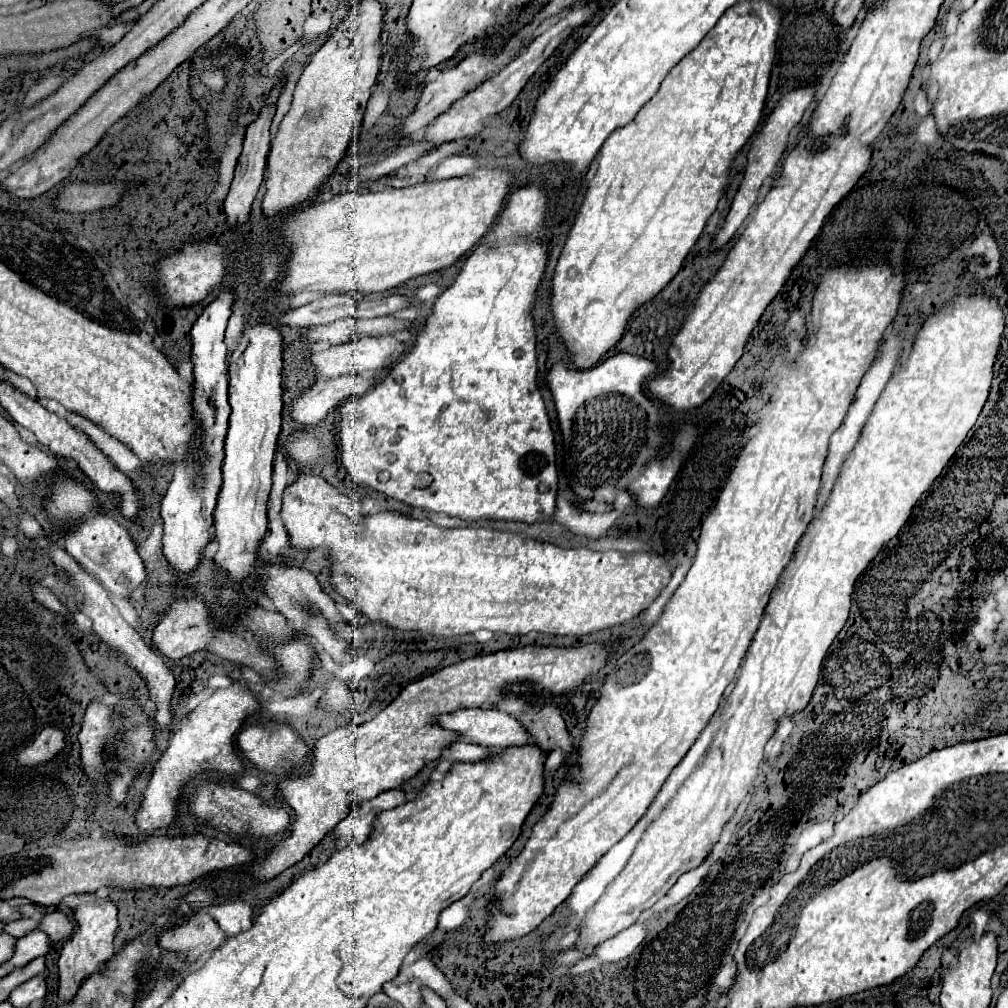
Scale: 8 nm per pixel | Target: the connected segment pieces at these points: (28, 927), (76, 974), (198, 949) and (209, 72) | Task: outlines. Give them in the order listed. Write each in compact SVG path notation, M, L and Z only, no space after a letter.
M22 918L22 920L14 920L14 922L8 922L4 926L4 934L10 934L14 938L20 938L28 932L36 930L36 920L30 920L30 918Z
M80 894L80 904L74 908L76 928L72 938L64 944L58 968L60 968L60 996L64 1000L72 1000L80 988L80 984L94 972L102 970L104 964L114 956L114 932L118 930L118 908L112 900L98 900L94 894Z
M198 912L182 926L160 932L158 944L168 952L180 954L184 962L194 964L202 956L214 952L224 942L224 938L226 936L214 918L208 912Z
M206 68L202 72L202 82L208 86L208 90L212 92L220 92L224 86L226 86L226 76L222 70L212 70L212 68Z

